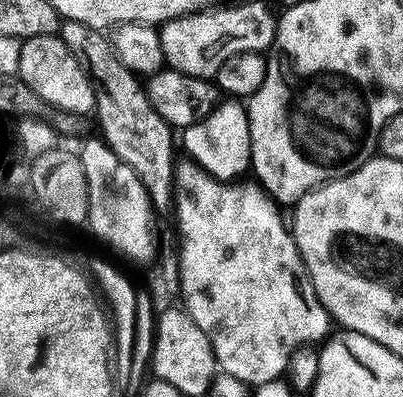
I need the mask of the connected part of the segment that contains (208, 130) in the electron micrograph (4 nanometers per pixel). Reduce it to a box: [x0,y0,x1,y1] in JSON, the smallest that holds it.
[182,98,251,182]

